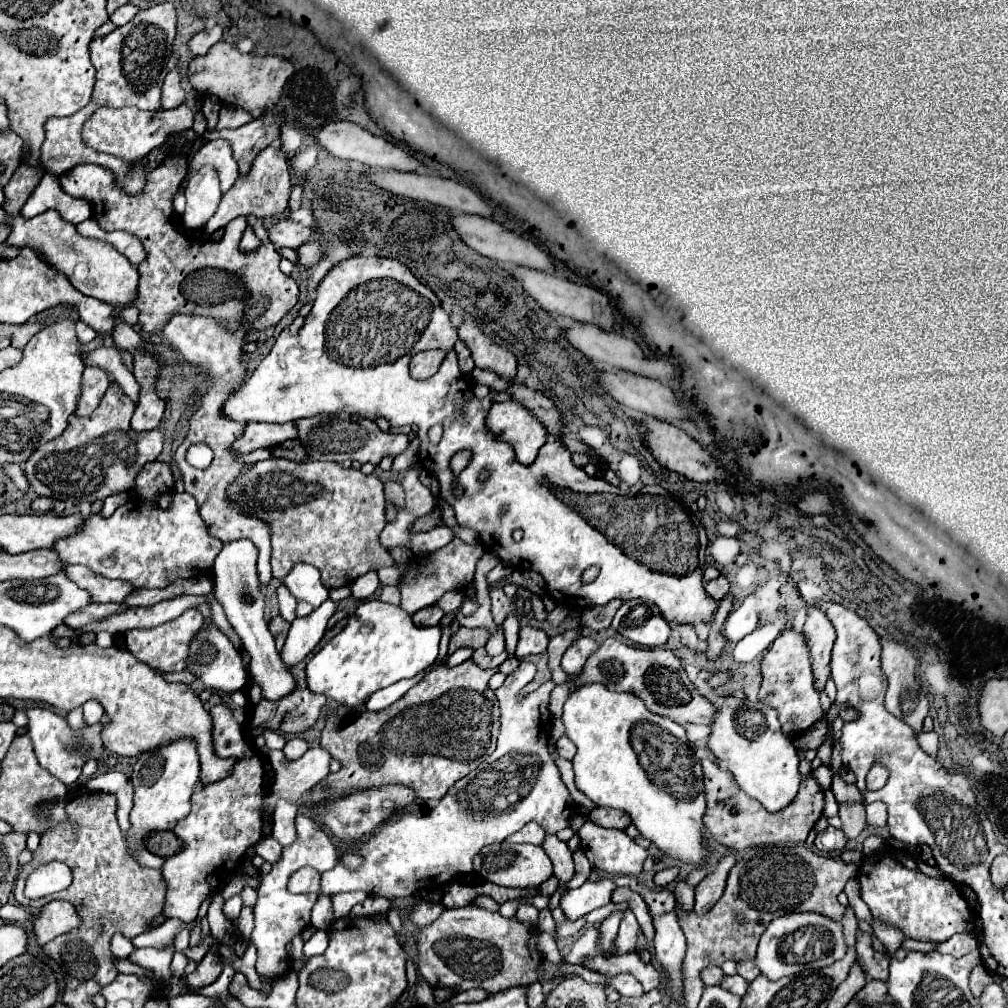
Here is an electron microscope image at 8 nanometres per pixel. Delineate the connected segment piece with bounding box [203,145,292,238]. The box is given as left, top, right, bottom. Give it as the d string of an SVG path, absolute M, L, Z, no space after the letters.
M272 145L262 149L256 155L256 159L252 161L248 173L238 175L232 189L228 189L222 195L222 203L219 204L216 213L204 227L204 237L208 238L217 229L225 227L228 221L234 217L252 213L262 219L262 217L274 217L274 215L284 213L288 199L290 199L290 191L292 191L292 181L290 181L290 165L288 165L286 155L278 147L272 147Z

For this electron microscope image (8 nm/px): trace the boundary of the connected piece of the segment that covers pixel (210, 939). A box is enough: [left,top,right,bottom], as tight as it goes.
[183,935,218,962]

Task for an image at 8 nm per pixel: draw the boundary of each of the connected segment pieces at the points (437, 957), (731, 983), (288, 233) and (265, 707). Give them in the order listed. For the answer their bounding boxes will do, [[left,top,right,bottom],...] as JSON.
[[416,905,542,993],[720,975,748,995],[270,217,310,249],[249,661,326,739]]

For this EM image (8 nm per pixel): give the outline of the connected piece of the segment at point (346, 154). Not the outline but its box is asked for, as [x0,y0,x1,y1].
[312,121,420,171]

